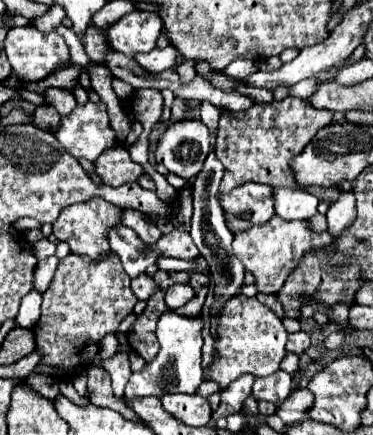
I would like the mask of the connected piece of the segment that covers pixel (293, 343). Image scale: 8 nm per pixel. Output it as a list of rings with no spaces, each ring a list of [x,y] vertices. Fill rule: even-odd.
[[[296,332],[296,334],[290,334],[288,336],[288,344],[286,344],[286,352],[292,352],[292,354],[304,354],[306,348],[310,346],[310,336],[306,332]]]

